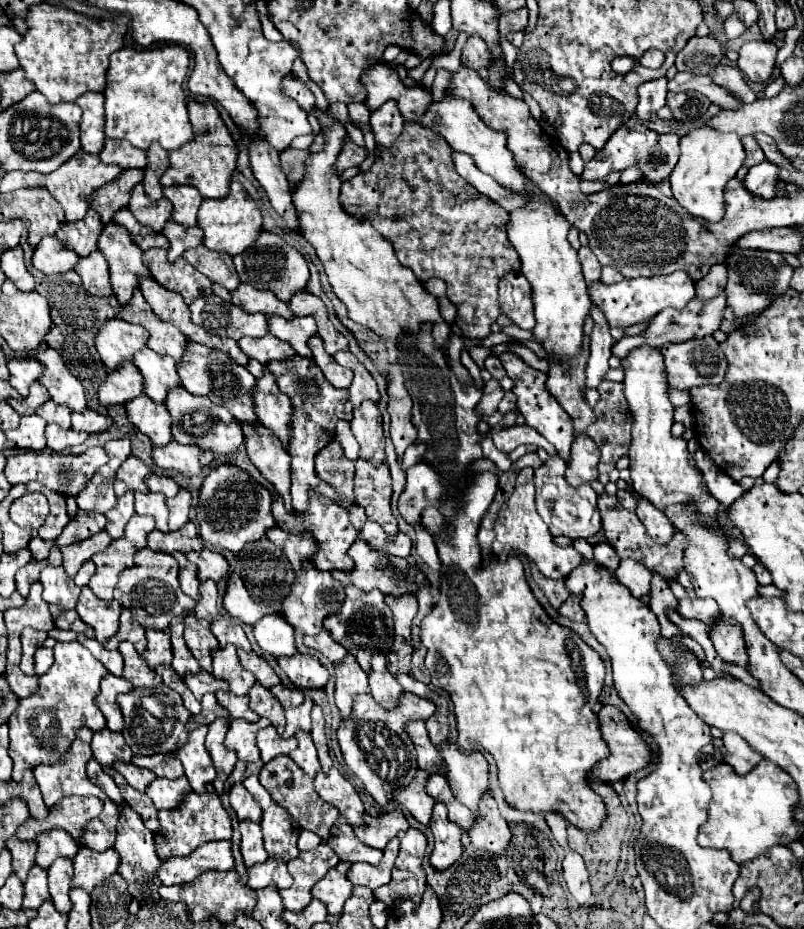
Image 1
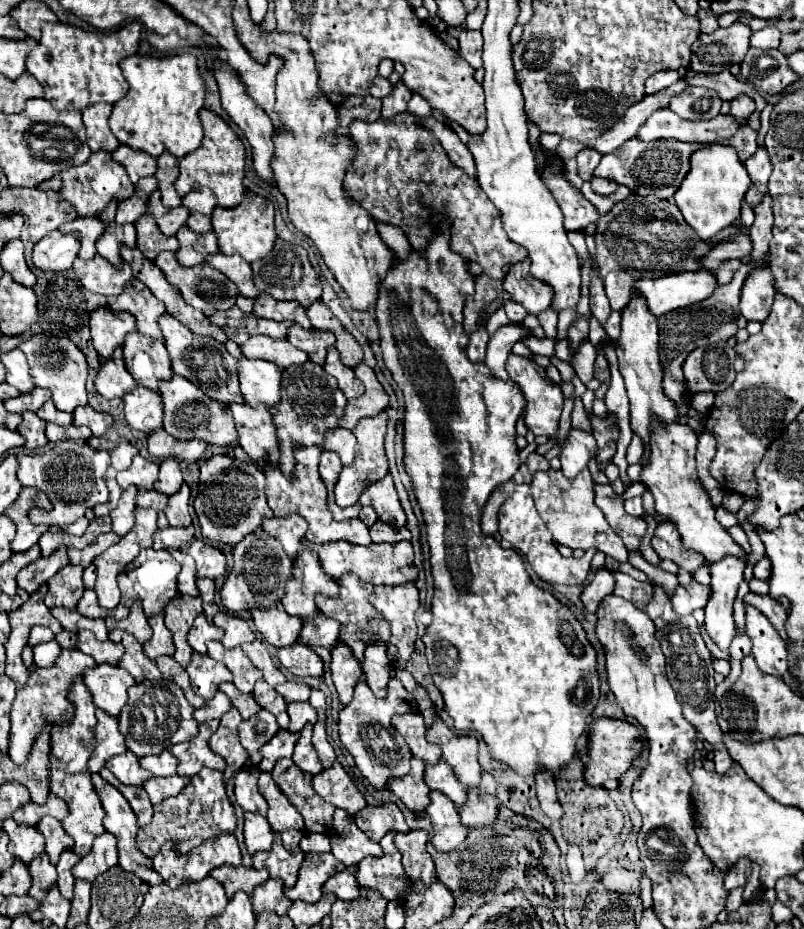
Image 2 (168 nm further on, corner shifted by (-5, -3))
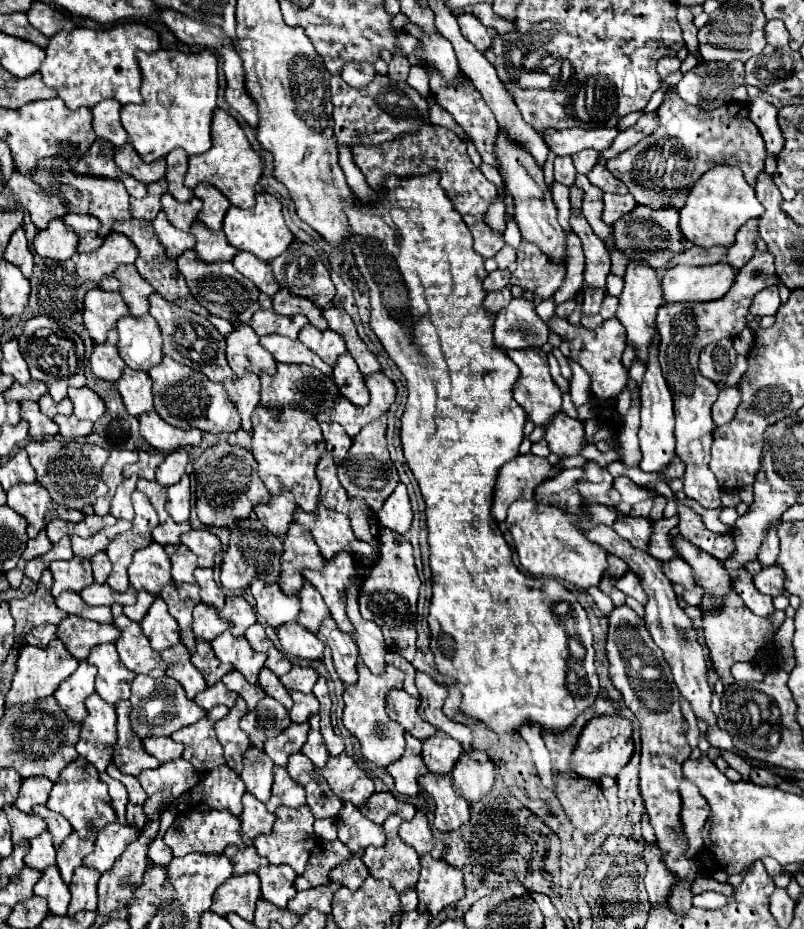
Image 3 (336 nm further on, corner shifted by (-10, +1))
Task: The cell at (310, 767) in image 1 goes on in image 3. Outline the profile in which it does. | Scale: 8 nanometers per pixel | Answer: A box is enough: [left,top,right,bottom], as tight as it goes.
[301,714,329,768]

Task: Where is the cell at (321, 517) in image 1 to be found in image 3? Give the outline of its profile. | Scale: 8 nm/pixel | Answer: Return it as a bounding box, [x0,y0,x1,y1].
[251,404,325,512]

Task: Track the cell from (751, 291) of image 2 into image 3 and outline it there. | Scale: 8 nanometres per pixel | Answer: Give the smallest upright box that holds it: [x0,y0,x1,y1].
[749,286,781,316]

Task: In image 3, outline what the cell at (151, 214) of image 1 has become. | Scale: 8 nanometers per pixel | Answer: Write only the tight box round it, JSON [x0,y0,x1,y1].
[161,192,201,232]

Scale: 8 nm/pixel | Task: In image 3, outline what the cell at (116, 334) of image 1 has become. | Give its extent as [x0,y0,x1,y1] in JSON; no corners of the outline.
[83,288,129,342]

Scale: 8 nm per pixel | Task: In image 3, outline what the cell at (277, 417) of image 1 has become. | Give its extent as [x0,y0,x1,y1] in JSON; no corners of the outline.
[227,326,275,378]

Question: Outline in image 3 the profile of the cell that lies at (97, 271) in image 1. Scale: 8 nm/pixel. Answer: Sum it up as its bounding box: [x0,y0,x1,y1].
[73,232,139,282]

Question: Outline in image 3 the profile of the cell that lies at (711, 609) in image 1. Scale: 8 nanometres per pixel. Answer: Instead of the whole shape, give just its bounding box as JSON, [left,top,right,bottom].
[661,556,695,590]

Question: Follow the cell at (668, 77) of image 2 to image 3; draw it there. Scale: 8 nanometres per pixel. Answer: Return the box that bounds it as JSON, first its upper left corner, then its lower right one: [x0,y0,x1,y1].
[657,56,681,78]

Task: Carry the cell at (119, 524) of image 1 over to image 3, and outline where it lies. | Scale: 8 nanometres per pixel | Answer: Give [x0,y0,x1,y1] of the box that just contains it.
[111,476,137,520]

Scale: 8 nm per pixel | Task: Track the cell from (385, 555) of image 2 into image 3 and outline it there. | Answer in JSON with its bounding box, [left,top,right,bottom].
[295,504,373,560]

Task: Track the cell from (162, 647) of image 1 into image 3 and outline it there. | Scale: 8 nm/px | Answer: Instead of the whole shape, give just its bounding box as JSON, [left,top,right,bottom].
[141,598,179,652]

